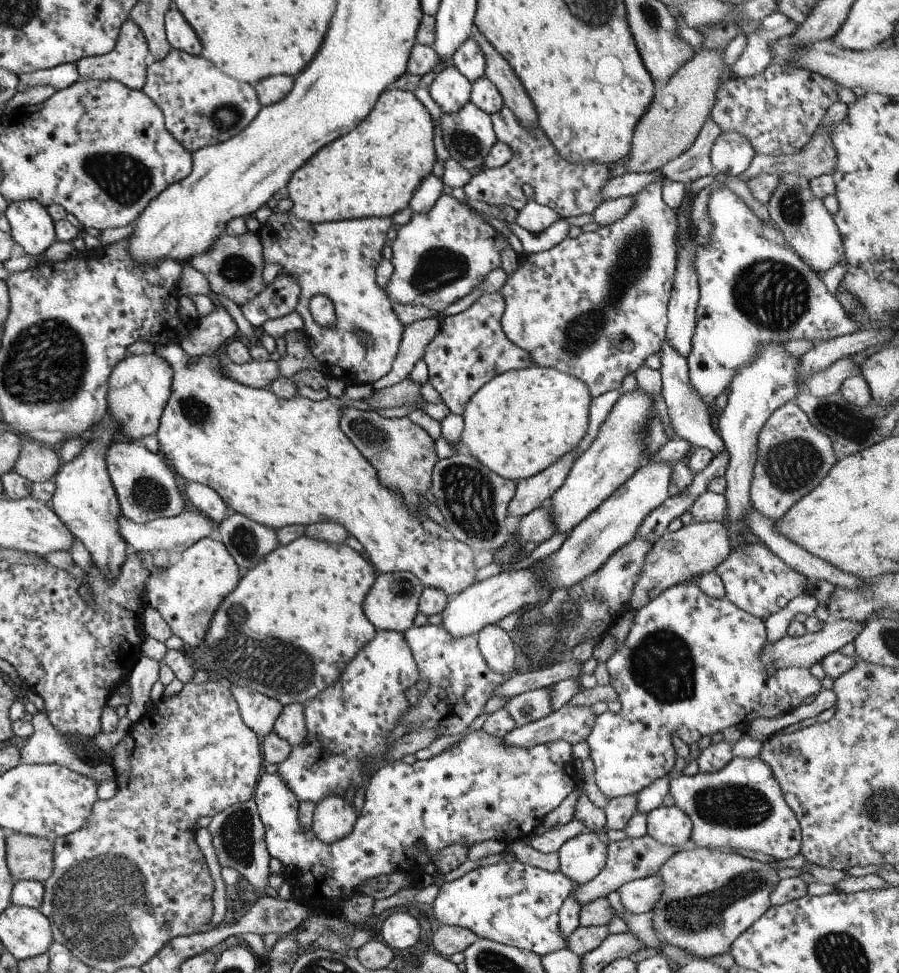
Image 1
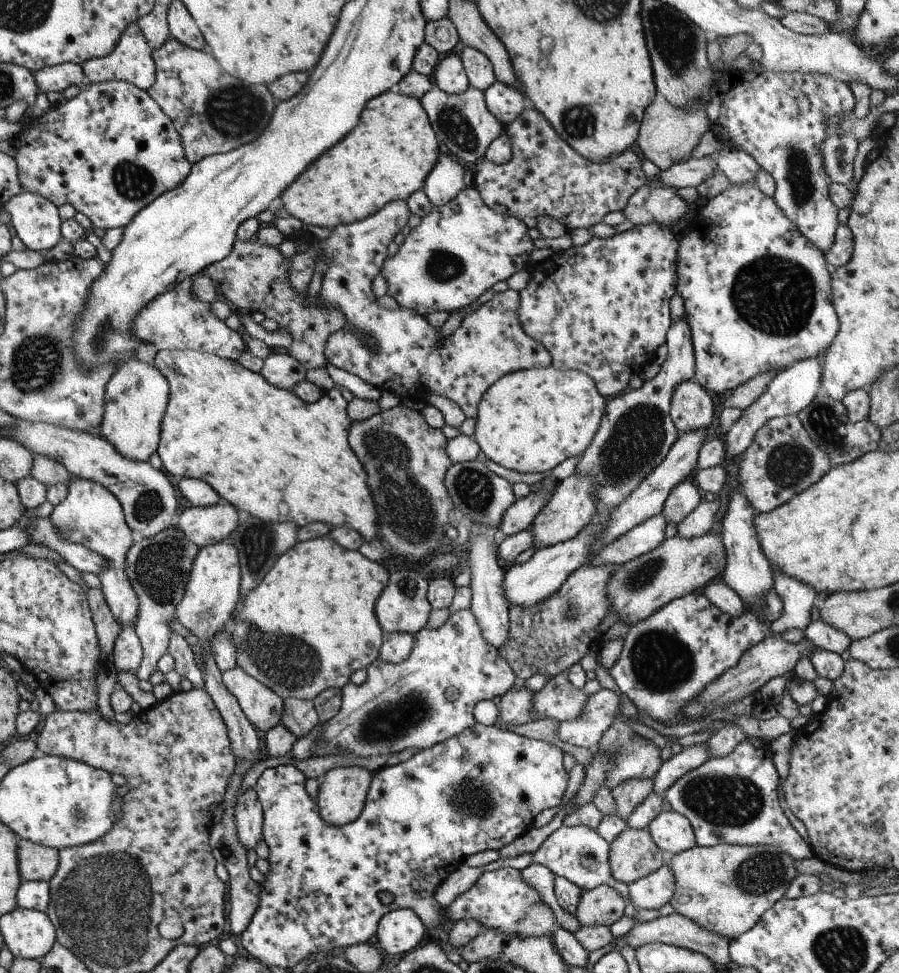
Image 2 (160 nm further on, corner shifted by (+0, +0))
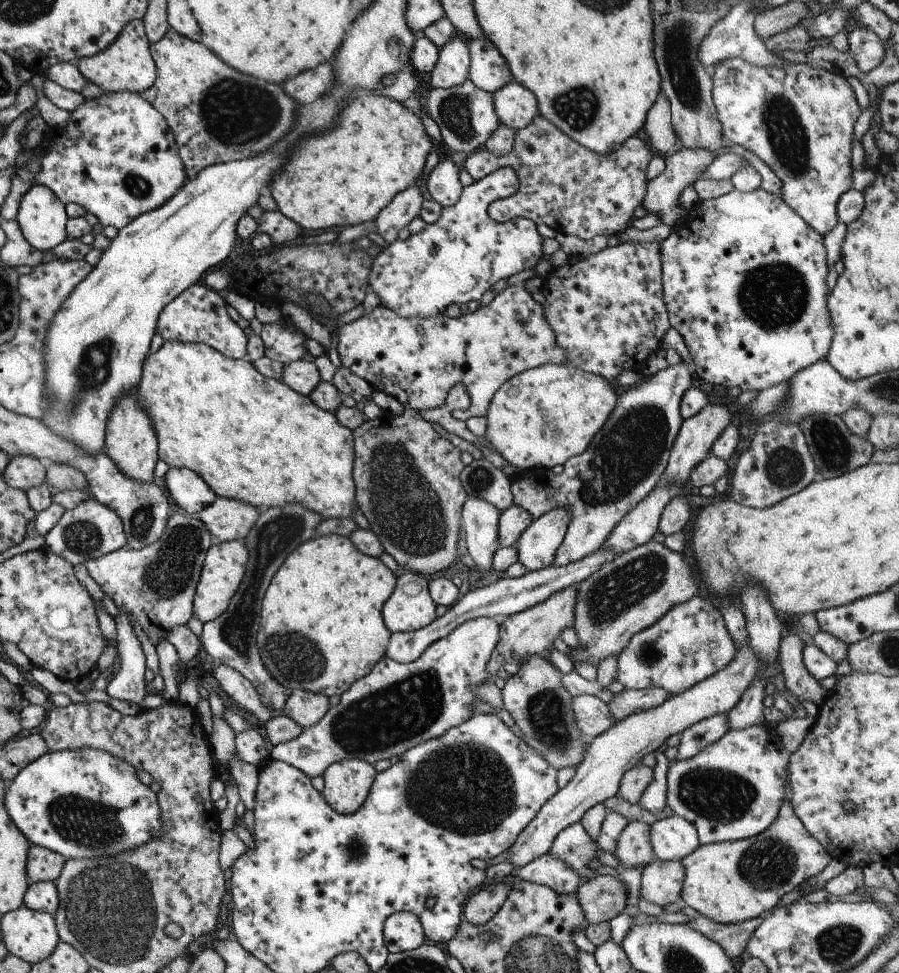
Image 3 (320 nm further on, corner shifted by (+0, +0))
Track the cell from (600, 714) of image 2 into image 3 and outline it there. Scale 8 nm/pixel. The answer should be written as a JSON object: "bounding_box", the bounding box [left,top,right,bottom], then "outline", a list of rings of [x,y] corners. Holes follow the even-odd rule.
{"bounding_box":[607,687,672,722],"outline":[[[659,687],[625,689],[620,693],[614,694],[607,706],[611,716],[617,722],[627,715],[659,706],[669,697],[672,697],[671,694]]]}

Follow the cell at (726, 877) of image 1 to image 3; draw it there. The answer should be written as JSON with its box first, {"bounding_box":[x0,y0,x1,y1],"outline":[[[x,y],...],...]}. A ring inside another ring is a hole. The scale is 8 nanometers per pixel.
{"bounding_box":[680,802,830,924],"outline":[[[783,802],[774,821],[759,834],[740,841],[699,845],[691,854],[684,856],[680,860],[684,868],[680,897],[684,904],[703,917],[721,924],[735,924],[771,911],[784,894],[797,889],[809,877],[820,873],[830,860],[829,854],[795,816],[792,806]]]}

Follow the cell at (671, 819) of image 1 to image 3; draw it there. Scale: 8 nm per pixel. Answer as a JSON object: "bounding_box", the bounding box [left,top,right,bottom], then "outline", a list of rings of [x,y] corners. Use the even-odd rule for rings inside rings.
{"bounding_box":[650,815,700,861],"outline":[[[677,815],[655,821],[650,826],[653,858],[659,861],[680,861],[700,844],[694,826]]]}

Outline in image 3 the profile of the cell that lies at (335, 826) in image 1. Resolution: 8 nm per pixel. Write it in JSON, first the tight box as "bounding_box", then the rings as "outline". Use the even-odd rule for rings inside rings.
{"bounding_box":[321,759,375,814],"outline":[[[357,759],[340,760],[323,771],[321,794],[331,809],[351,814],[365,800],[375,777],[373,764]]]}

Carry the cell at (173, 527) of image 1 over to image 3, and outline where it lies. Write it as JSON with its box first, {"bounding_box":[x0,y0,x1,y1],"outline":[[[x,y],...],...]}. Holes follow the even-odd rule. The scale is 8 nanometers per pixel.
{"bounding_box":[197,497,260,542],"outline":[[[216,497],[197,514],[214,542],[241,541],[252,529],[260,510],[235,499]]]}

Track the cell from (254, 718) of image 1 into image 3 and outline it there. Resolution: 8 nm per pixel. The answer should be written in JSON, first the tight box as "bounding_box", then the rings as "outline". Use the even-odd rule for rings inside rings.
{"bounding_box":[209,663,275,724],"outline":[[[216,663],[209,674],[212,674],[213,678],[217,680],[219,688],[225,692],[227,697],[231,698],[239,707],[245,708],[247,714],[251,714],[253,723],[265,724],[266,720],[275,714],[260,703],[253,686],[236,670]]]}

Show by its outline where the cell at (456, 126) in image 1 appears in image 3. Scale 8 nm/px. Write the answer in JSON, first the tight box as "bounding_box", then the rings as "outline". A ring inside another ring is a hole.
{"bounding_box":[423,78,500,159],"outline":[[[468,78],[459,86],[448,89],[432,87],[427,94],[423,112],[429,114],[428,117],[437,124],[442,141],[457,159],[483,148],[484,142],[500,123],[495,114],[492,93],[477,88]]]}

